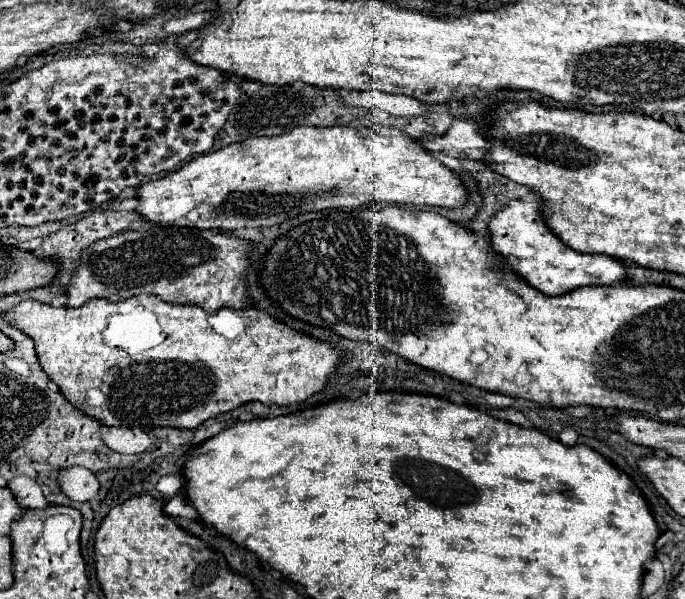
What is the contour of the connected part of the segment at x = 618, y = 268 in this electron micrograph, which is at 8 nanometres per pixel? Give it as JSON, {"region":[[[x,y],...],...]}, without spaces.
{"region":[[[510,200],[488,224],[492,234],[492,248],[506,258],[506,262],[534,288],[544,294],[558,296],[582,286],[614,286],[628,280],[626,264],[602,254],[580,254],[568,248],[544,222],[542,202]]]}

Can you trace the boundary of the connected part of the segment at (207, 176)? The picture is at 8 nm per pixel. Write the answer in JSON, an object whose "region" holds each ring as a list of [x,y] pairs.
{"region":[[[298,126],[288,134],[272,138],[246,138],[244,142],[228,144],[216,152],[192,158],[180,170],[170,172],[160,180],[152,180],[138,188],[140,212],[146,220],[188,228],[264,228],[282,224],[306,212],[320,212],[332,208],[362,210],[372,200],[384,204],[408,206],[444,206],[462,208],[468,204],[468,188],[462,178],[438,162],[418,140],[394,126],[372,126],[354,130],[350,126],[314,128]]]}

